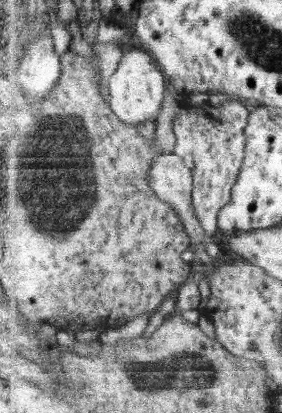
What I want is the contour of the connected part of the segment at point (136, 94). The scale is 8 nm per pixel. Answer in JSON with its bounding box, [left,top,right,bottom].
[107,48,166,124]

